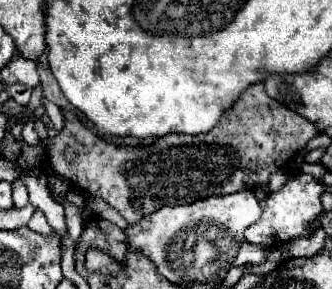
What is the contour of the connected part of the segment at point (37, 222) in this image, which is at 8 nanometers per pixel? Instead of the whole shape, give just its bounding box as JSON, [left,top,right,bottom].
[27,210,53,236]

